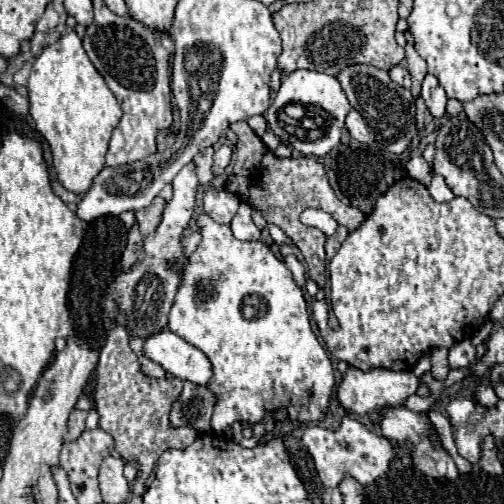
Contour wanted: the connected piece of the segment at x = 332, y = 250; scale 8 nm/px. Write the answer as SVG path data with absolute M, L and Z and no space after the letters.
M340 226L338 228L338 232L334 234L334 236L327 237L326 240L326 262L330 262L332 260L332 256L338 252L338 248L340 248L340 244L344 242L344 238L348 236L348 228L344 228L344 226Z

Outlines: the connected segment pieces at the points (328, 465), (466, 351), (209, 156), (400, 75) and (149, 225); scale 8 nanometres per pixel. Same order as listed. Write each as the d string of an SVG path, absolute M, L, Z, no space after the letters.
M344 416L338 430L326 430L322 426L308 428L302 436L302 442L308 448L308 452L312 454L316 472L318 472L318 476L320 476L320 480L326 488L338 486L340 480L344 478L344 474L354 476L362 484L372 484L380 476L386 474L386 468L388 468L390 460L406 454L402 448L394 446L390 440L382 438L380 434L376 434L376 430L360 424L352 416Z
M462 340L454 348L450 348L448 364L450 368L466 368L474 360L474 354L476 354L476 348L470 344L470 340Z
M212 146L205 148L198 153L193 162L196 165L196 174L198 175L199 184L210 184L210 180L214 178L212 171L214 148Z
M394 66L394 68L390 70L390 78L392 78L396 84L400 84L400 86L410 88L410 72L408 72L406 68L402 68L402 66Z
M156 196L156 200L154 200L148 208L142 208L142 210L136 212L136 220L138 220L138 224L140 224L142 236L148 236L148 234L152 234L152 232L158 228L160 220L162 220L164 206L166 206L164 198Z

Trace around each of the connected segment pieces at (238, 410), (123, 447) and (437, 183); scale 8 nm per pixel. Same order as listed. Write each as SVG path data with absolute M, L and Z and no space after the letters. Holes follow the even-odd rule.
M208 214L198 218L198 226L202 228L202 242L182 272L182 286L172 304L168 328L192 346L200 348L212 362L214 376L208 388L220 396L212 414L214 432L226 432L236 420L248 424L260 420L276 422L286 416L300 422L320 420L328 408L334 376L330 358L310 328L306 300L302 290L294 284L290 270L264 242L240 242L234 238L230 226L214 222ZM250 294L256 294L266 302L266 312L260 318L244 318L242 314L242 300Z
M116 324L106 344L100 352L100 360L96 366L96 410L100 414L100 428L108 432L114 442L118 454L132 464L138 464L140 476L146 480L152 474L152 468L160 454L168 448L186 448L196 440L194 428L172 428L170 410L172 404L180 398L182 388L180 378L152 378L138 370L136 354L128 344L128 334L124 326Z
M436 174L432 176L432 182L430 182L428 190L430 190L430 194L432 194L432 198L434 198L436 202L448 202L448 200L454 198L454 194L452 194L452 190L448 188L446 180L444 180L442 176L436 176Z

